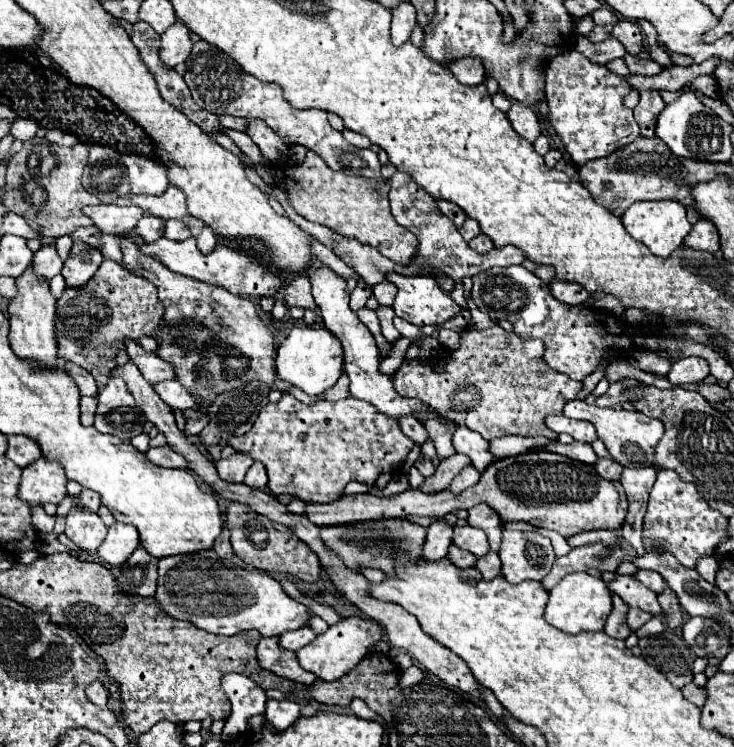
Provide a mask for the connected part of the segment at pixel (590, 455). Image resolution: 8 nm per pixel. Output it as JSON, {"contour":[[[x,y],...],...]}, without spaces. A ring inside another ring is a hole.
{"contour":[[[546,443],[542,447],[544,451],[552,451],[552,453],[558,453],[558,455],[566,455],[570,459],[576,459],[576,461],[582,461],[582,463],[588,463],[588,465],[594,465],[598,455],[592,451],[590,445],[586,443],[570,443],[570,445],[564,445],[564,443]]]}

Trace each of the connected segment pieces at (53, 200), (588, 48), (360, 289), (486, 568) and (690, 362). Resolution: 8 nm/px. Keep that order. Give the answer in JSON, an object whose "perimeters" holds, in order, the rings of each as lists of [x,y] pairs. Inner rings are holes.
{"perimeters":[[[[34,137],[30,141],[26,141],[24,147],[12,157],[12,161],[8,165],[6,195],[4,195],[6,209],[24,217],[28,221],[28,225],[32,225],[32,229],[36,229],[36,233],[40,233],[42,237],[62,237],[66,233],[76,231],[78,227],[90,227],[92,221],[82,213],[82,207],[98,205],[100,199],[96,195],[90,195],[82,187],[80,177],[86,167],[86,161],[88,161],[88,147],[84,143],[64,149],[58,145],[48,145],[48,141],[44,141],[44,137]]],[[[584,35],[576,37],[574,49],[584,53],[592,63],[600,63],[600,65],[608,63],[610,59],[626,55],[624,45],[620,41],[616,41],[616,39],[606,39],[606,41],[600,41],[600,43],[592,43]]],[[[358,281],[356,289],[350,293],[350,307],[352,307],[354,311],[366,307],[366,301],[368,301],[370,293],[372,293],[372,291],[368,289],[368,283],[366,283],[366,281]]],[[[490,551],[488,555],[480,557],[478,563],[476,563],[476,569],[482,573],[482,577],[484,577],[486,581],[490,581],[490,579],[494,579],[496,575],[500,575],[500,557],[498,557],[498,553]]],[[[686,357],[672,363],[672,371],[668,373],[668,381],[672,385],[686,385],[686,383],[700,383],[710,375],[710,367],[700,357]]]]}

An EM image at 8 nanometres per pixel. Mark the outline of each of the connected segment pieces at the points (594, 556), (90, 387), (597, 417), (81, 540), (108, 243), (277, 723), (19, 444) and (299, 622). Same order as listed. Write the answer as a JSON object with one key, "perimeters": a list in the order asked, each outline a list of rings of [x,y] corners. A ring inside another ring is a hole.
{"perimeters":[[[[620,539],[620,545],[616,545],[616,547],[610,547],[604,543],[582,545],[582,547],[572,549],[566,557],[558,557],[552,571],[544,577],[542,585],[544,585],[544,589],[550,591],[568,573],[576,573],[576,571],[588,571],[588,569],[616,571],[620,567],[620,563],[632,561],[632,557],[638,557],[638,555],[626,539]]],[[[66,363],[66,371],[74,377],[74,381],[76,381],[76,385],[80,387],[80,393],[82,393],[82,395],[96,397],[96,393],[98,393],[98,385],[96,385],[94,377],[92,377],[86,369],[78,367],[76,363]]],[[[570,401],[564,407],[564,415],[570,415],[572,419],[590,421],[604,445],[608,447],[610,455],[622,465],[622,467],[652,467],[654,465],[654,451],[658,441],[664,435],[664,425],[658,419],[646,417],[638,411],[626,411],[626,409],[600,409],[596,405],[588,405],[586,401]]],[[[72,507],[66,517],[66,537],[72,539],[82,551],[96,553],[100,543],[106,537],[106,525],[96,513],[84,511],[80,507]]],[[[100,235],[100,239],[102,239],[102,247],[100,247],[102,255],[104,255],[106,259],[112,259],[112,261],[116,261],[116,263],[122,263],[122,251],[120,251],[120,241],[122,241],[122,237]]],[[[268,699],[264,715],[272,727],[282,731],[282,729],[288,729],[296,721],[296,717],[300,717],[300,705],[288,699],[282,699],[282,701]]],[[[12,435],[8,437],[8,451],[6,451],[8,459],[12,459],[18,467],[26,467],[32,461],[38,461],[42,457],[40,447],[36,445],[36,441],[24,437],[24,435]]],[[[214,549],[182,557],[164,557],[158,563],[158,573],[156,601],[162,609],[170,617],[190,621],[208,633],[236,635],[240,631],[256,629],[262,637],[278,637],[280,633],[308,625],[308,619],[312,617],[310,609],[288,597],[276,579],[236,567],[232,561],[220,559]]]]}

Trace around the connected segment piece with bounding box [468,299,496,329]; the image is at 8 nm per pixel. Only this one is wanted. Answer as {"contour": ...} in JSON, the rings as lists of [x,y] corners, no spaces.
{"contour":[[[468,299],[468,309],[470,309],[470,315],[472,315],[472,319],[474,319],[474,329],[488,329],[488,327],[494,327],[494,325],[496,325],[490,317],[486,317],[486,315],[474,305],[472,299]]]}

